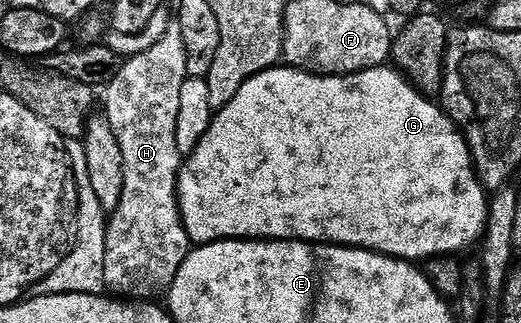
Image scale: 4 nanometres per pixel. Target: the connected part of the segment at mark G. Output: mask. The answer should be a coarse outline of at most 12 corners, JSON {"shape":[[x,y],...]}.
{"shape":[[396,67],[244,80],[177,174],[194,245],[397,260],[486,235]]}

